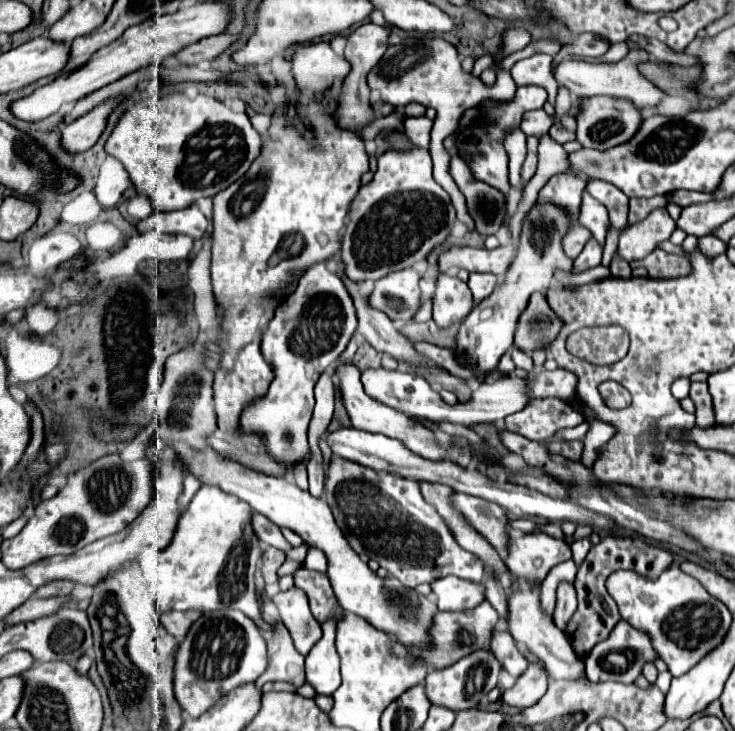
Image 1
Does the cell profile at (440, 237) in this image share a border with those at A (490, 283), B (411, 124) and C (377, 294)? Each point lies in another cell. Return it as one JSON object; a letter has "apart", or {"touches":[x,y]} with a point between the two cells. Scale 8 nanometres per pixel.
{"A":"apart","B":{"touches":[418,145]},"C":{"touches":[394,271]}}

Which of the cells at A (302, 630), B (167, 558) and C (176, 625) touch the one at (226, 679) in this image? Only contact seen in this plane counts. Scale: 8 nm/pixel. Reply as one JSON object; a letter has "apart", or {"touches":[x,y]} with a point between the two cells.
{"A":"apart","B":{"touches":[230,608]},"C":{"touches":[191,624]}}

